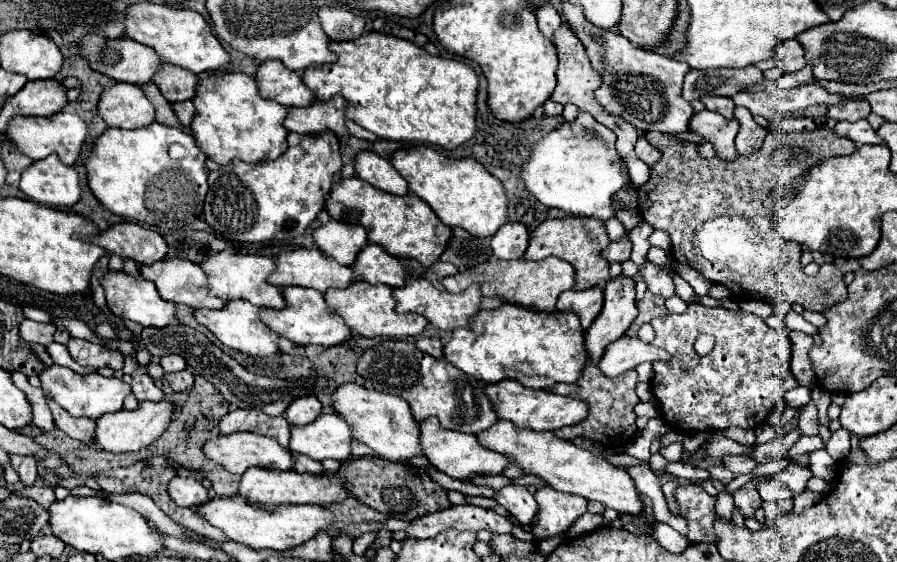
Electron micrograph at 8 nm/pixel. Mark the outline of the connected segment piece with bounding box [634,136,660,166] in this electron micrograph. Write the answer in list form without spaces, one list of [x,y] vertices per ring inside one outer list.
[[[638,136],[636,144],[634,144],[634,150],[636,150],[636,156],[638,156],[642,162],[646,162],[648,166],[654,164],[654,162],[660,158],[660,152],[658,152],[654,146],[650,146],[650,142],[648,142],[644,136]]]

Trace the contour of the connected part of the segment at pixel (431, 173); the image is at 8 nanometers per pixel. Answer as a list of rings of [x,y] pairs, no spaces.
[[[412,146],[394,152],[394,168],[408,182],[410,190],[420,196],[446,226],[460,226],[476,238],[492,238],[508,222],[508,196],[498,178],[488,174],[472,158],[448,158],[432,146]]]

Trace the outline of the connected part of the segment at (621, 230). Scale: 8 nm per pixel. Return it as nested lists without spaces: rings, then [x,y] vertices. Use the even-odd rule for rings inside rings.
[[[608,220],[608,222],[606,222],[606,230],[608,230],[610,240],[614,240],[614,242],[620,242],[620,240],[626,236],[626,228],[622,226],[622,222],[612,222],[612,220]]]

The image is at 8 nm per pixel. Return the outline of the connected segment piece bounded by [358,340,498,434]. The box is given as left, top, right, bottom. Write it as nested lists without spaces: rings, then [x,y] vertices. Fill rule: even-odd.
[[[384,340],[374,348],[368,348],[358,360],[358,374],[366,378],[368,388],[404,398],[420,422],[436,416],[446,428],[478,434],[492,428],[498,420],[496,410],[484,392],[484,382],[460,372],[444,358],[438,360],[420,352],[412,342]]]

